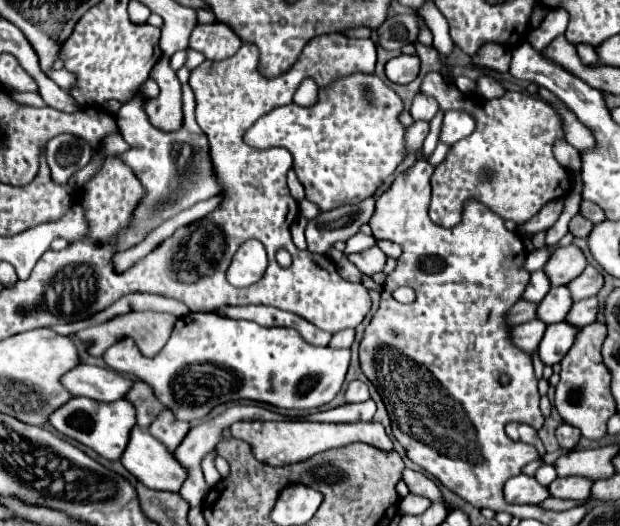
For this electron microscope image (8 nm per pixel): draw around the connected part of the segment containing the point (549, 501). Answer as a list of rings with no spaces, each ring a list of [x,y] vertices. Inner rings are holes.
[[[546,498],[540,506],[544,506],[546,510],[566,510],[566,508],[572,508],[572,506],[578,506],[578,504],[586,504],[586,500],[582,502],[574,502],[574,500],[558,500],[558,498]]]

